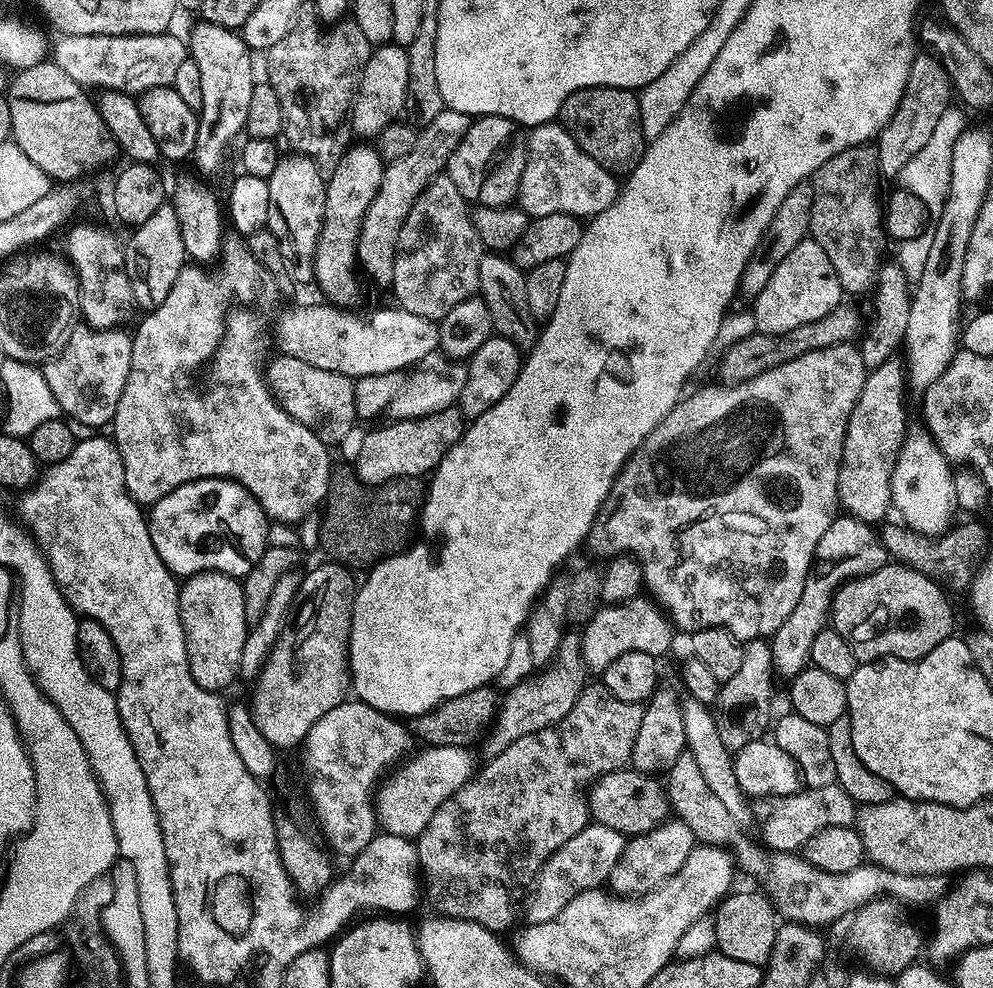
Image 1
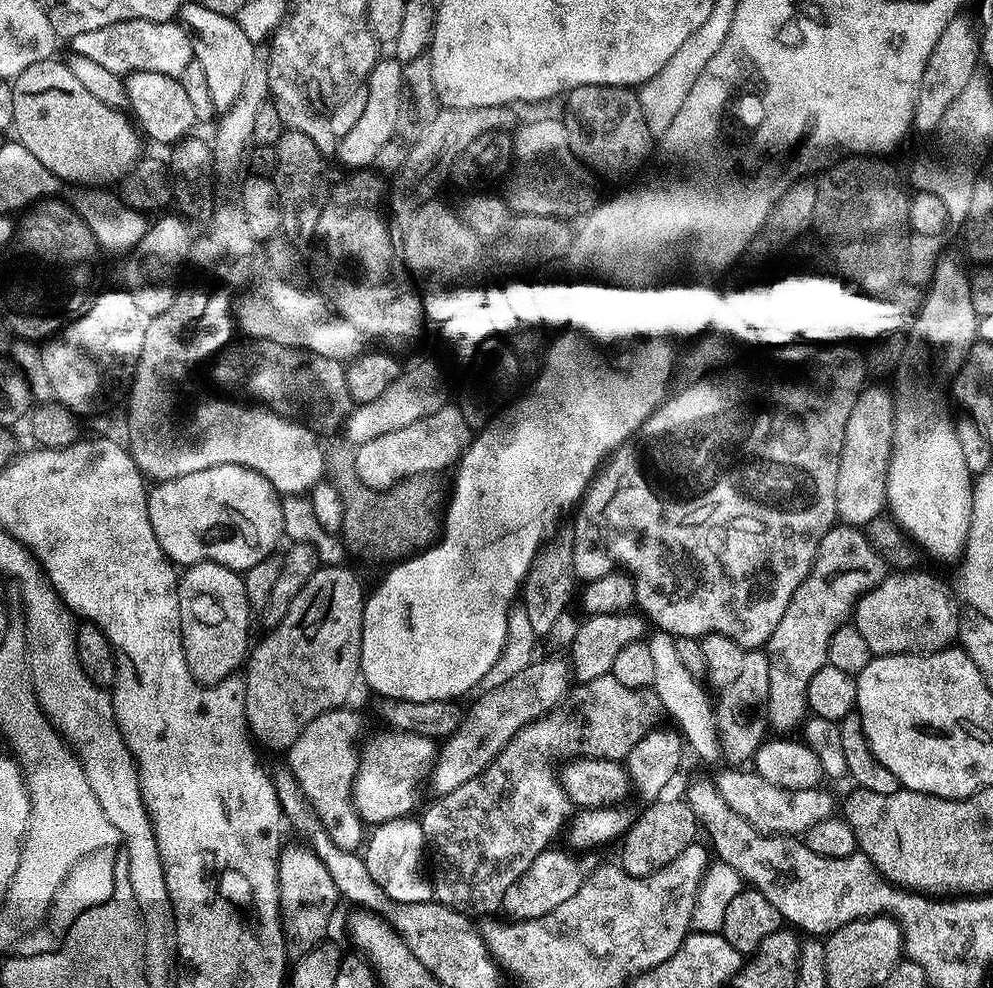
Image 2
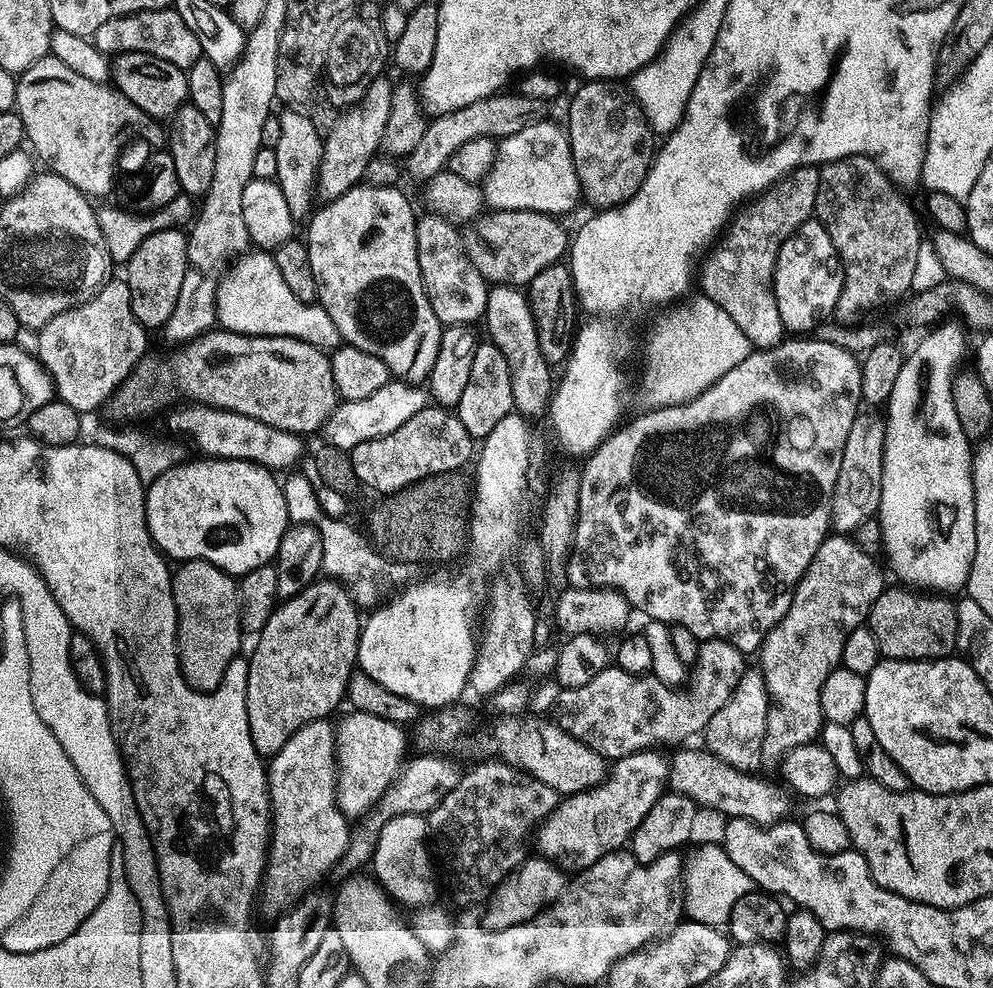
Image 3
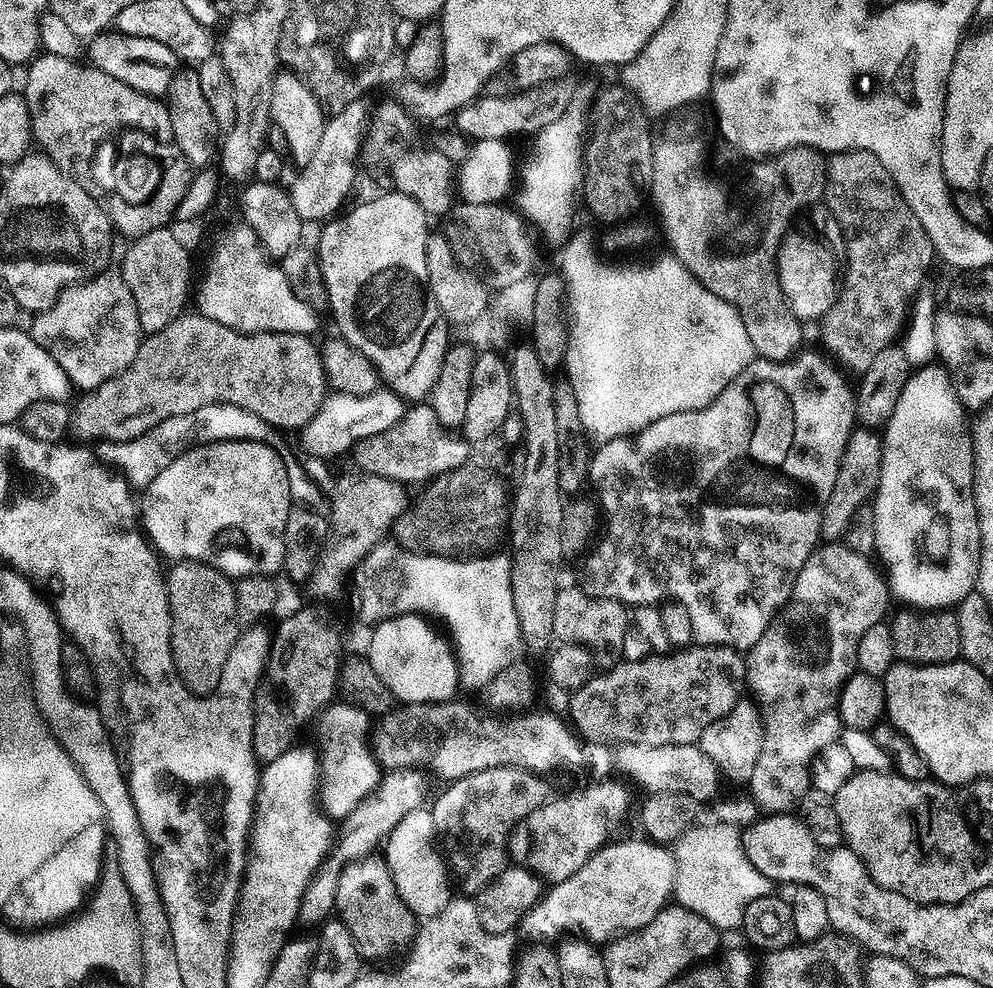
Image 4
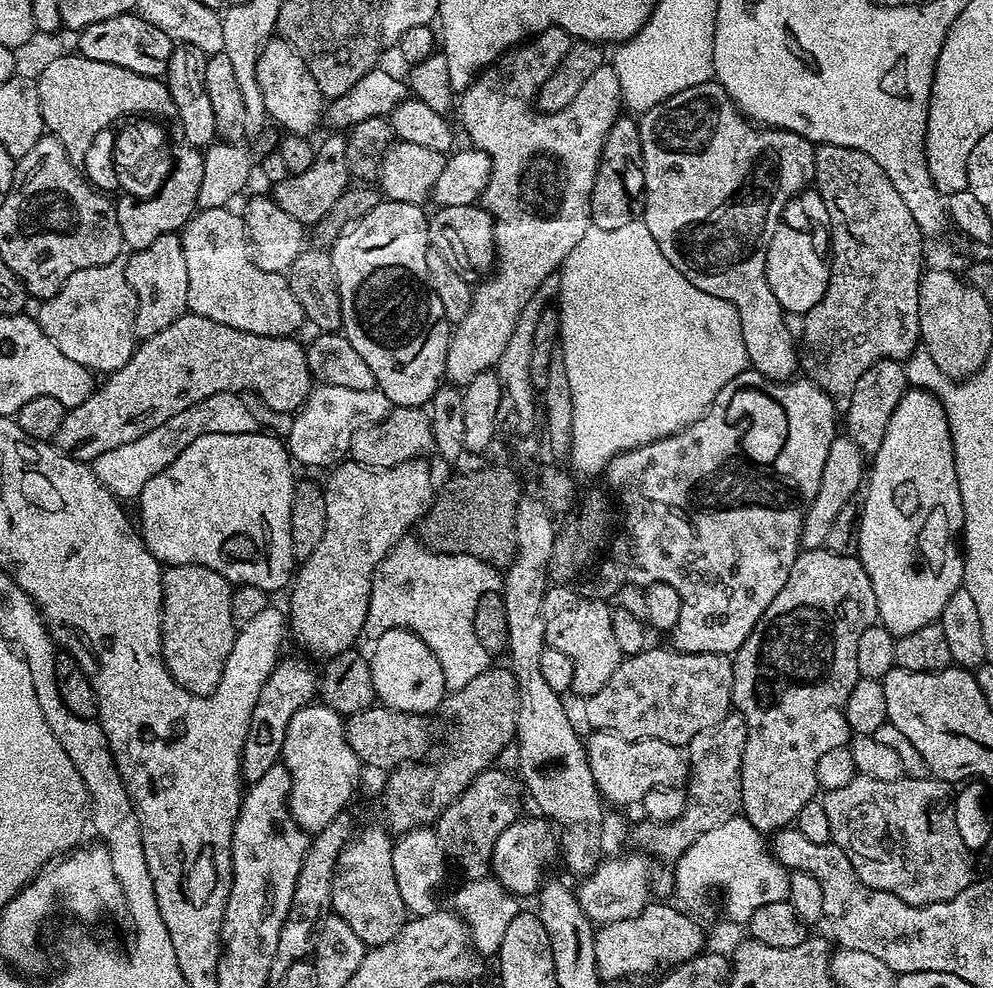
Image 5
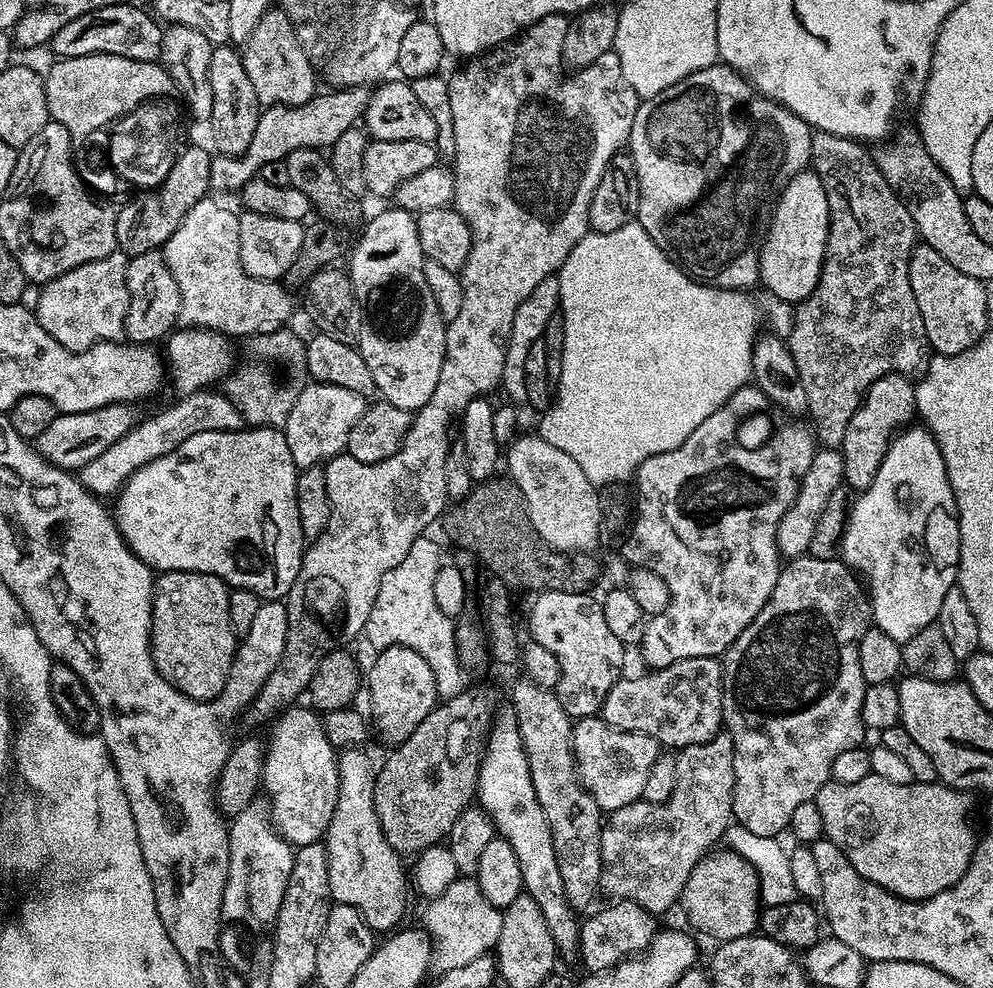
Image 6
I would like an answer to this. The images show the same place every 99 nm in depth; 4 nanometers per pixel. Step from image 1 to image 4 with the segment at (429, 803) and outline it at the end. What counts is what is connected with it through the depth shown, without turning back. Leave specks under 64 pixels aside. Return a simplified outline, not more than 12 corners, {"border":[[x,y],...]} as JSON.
{"border":[[321,711],[321,808],[339,822],[380,784],[370,718]]}

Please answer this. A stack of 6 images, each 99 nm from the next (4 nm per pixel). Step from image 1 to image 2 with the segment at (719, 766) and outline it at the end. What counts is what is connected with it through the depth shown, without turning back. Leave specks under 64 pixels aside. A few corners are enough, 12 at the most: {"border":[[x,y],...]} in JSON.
{"border":[[655,631],[652,688],[687,751],[721,759],[709,689],[685,669],[677,639]]}

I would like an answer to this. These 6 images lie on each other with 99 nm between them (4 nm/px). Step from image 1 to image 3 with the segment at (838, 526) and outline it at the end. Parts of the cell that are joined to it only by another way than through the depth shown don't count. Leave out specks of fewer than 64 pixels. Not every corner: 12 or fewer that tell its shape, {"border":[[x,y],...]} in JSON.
{"border":[[829,534],[758,649],[764,756],[813,743],[822,682],[886,587]]}

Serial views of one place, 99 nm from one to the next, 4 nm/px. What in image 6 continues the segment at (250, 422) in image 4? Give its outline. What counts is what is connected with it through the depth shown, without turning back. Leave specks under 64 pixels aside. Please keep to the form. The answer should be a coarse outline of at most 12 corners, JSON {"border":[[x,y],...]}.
{"border":[[223,391],[191,392],[78,470],[115,497],[139,468],[203,432],[238,432]]}

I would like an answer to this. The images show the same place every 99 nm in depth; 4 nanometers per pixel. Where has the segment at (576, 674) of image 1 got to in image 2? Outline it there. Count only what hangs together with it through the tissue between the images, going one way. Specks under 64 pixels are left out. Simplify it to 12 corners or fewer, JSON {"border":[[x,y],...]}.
{"border":[[563,655],[533,659],[481,691],[439,745],[436,796],[482,774],[574,677]]}

